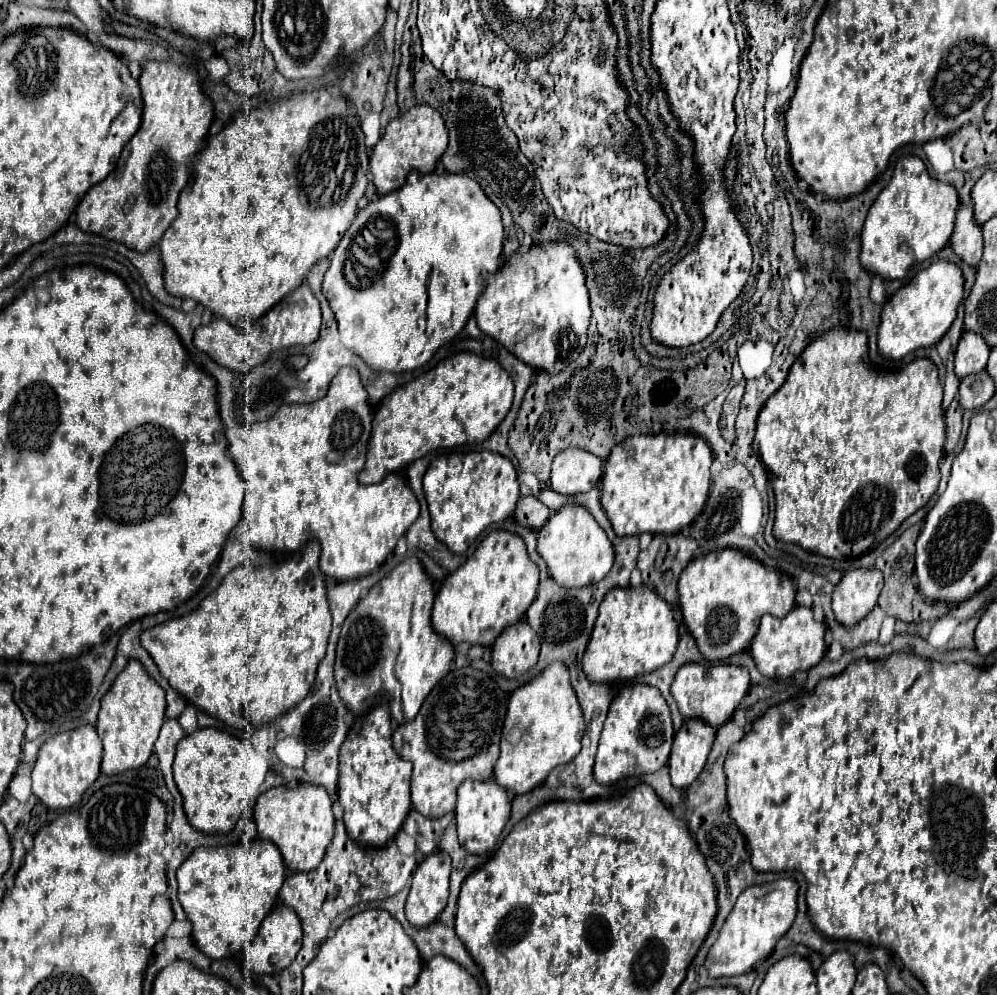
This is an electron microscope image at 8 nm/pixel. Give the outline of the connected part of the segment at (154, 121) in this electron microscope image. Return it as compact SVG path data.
M148 61L142 67L138 81L144 113L138 133L128 141L130 157L122 177L116 181L96 183L96 187L92 187L92 191L88 191L88 195L78 203L76 215L82 231L120 241L134 251L146 251L160 241L166 227L178 215L178 195L188 181L188 169L194 155L204 145L204 137L214 117L214 107L202 93L198 75L190 67L170 61Z

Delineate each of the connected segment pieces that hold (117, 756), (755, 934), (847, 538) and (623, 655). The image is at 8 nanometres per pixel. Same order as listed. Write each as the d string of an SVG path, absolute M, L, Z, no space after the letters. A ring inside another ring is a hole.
M128 661L124 671L116 677L114 685L102 699L102 707L98 713L96 731L102 739L102 773L118 775L128 769L142 767L154 749L154 741L158 739L160 727L164 723L166 699L164 689L144 673L144 667L136 661Z
M778 879L772 883L748 887L744 895L736 901L736 907L724 921L716 943L710 947L704 967L712 979L716 977L732 977L748 973L758 961L764 961L776 941L790 929L796 917L796 895L798 883L794 879Z
M832 329L818 339L814 339L800 359L792 365L784 385L768 403L764 405L764 411L758 417L758 431L756 431L756 449L760 451L760 457L764 465L768 467L768 473L772 477L774 497L776 497L776 521L774 521L774 537L786 543L796 543L802 549L810 553L818 553L824 557L860 557L872 549L878 547L886 537L890 537L904 519L908 519L914 511L924 507L928 499L936 493L940 473L938 463L944 455L944 439L946 439L946 425L944 425L944 411L942 411L942 383L938 379L938 369L930 359L914 359L908 365L896 369L896 371L882 371L870 365L868 361L868 339L864 331L856 329Z
M648 587L612 589L600 603L600 613L584 653L582 669L594 683L634 679L670 663L678 645L678 625L670 605Z

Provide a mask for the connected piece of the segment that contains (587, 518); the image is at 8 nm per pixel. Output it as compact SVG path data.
M564 505L538 531L538 555L546 561L548 573L560 587L584 587L604 579L614 563L614 547L604 529L580 505Z

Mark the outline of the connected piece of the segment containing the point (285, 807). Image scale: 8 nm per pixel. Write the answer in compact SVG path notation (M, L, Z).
M300 783L296 787L274 787L262 793L254 807L258 837L276 843L290 871L312 871L324 859L334 835L332 799L320 785Z

